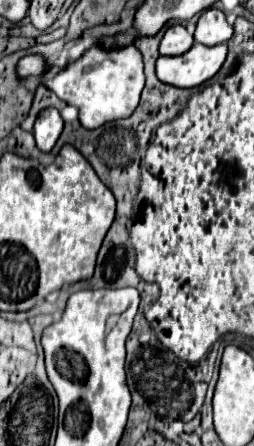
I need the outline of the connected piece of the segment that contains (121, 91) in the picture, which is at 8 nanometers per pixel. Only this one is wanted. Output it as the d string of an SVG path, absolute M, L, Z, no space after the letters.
M94 42L78 60L70 62L66 68L60 68L50 78L46 78L48 70L50 70L50 66L44 56L28 54L18 60L16 76L18 78L36 76L60 100L78 108L80 124L88 130L98 128L112 120L128 118L136 110L144 82L146 82L144 60L140 56L140 50L134 44L124 46L124 48L104 50L104 46L100 42Z

